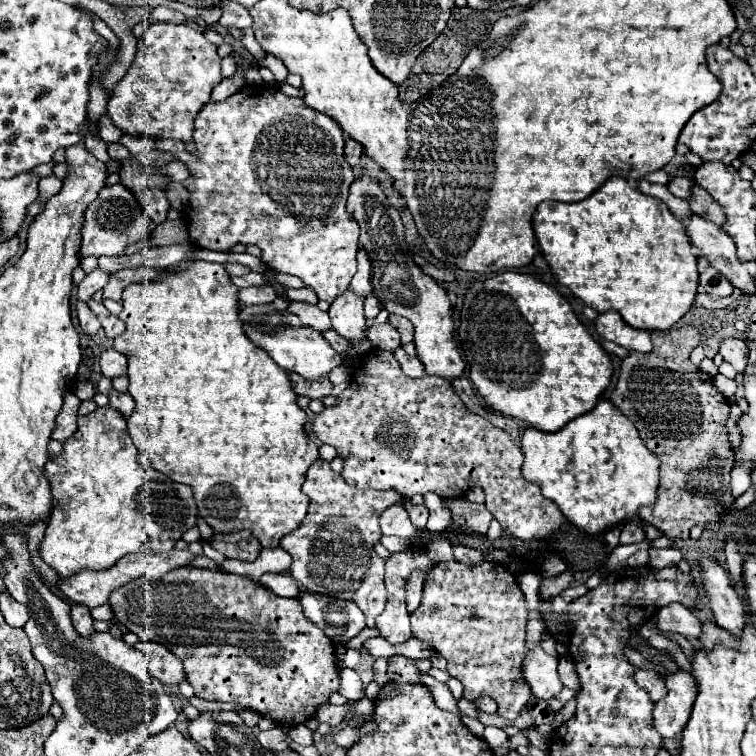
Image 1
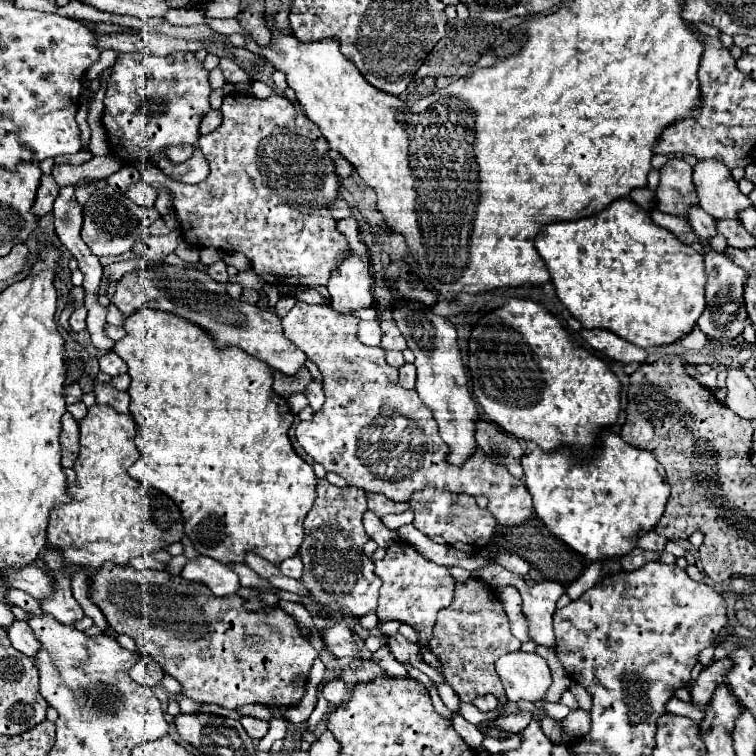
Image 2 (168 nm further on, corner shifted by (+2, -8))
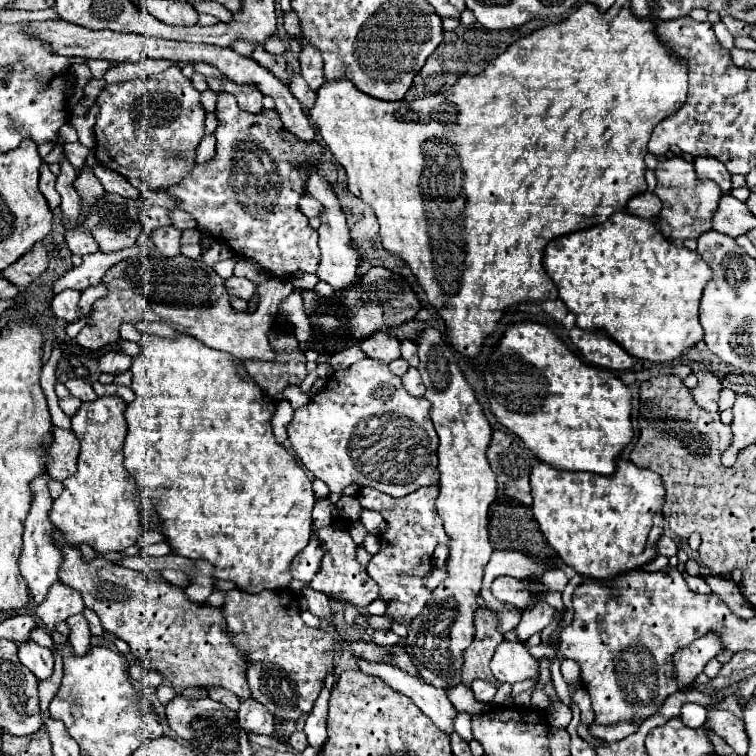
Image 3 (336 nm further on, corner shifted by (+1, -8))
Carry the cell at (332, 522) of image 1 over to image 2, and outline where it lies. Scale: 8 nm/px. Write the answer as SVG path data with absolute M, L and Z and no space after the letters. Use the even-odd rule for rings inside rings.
M319 479L317 499L305 517L305 541L299 549L299 555L305 563L301 583L311 591L317 603L335 607L345 617L351 619L359 619L369 611L377 609L377 599L381 589L381 579L373 573L373 561L363 553L363 543L369 541L361 521L365 511L367 511L365 491L355 487L339 489L331 485L327 479ZM315 573L319 575L317 581L321 581L323 577L323 581L327 581L323 583L323 587L329 585L331 589L327 599L325 593L321 593L321 583L313 583Z

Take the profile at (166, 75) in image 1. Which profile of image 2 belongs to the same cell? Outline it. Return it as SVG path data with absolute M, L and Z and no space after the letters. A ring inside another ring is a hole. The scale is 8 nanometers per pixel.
M121 53L113 65L113 71L107 81L107 91L103 99L103 117L101 123L107 129L107 145L109 153L117 157L121 163L135 163L145 161L157 165L165 175L169 175L175 181L195 185L209 175L209 165L203 155L191 155L189 161L181 165L173 165L165 155L165 145L193 145L197 147L199 137L199 123L201 117L211 109L209 107L209 71L203 67L201 61L195 59L193 53L173 53L169 57L153 57L143 53Z

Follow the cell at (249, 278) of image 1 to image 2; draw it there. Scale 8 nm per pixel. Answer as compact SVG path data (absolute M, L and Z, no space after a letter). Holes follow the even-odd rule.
M223 261L211 263L211 265L207 267L207 273L209 273L215 281L225 281L225 279L229 277L229 273L227 273L227 265L225 265Z

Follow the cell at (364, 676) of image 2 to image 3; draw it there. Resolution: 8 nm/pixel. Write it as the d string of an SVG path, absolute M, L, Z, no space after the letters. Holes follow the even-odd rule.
M358 659L357 665L360 671L373 676L378 676L384 683L392 685L394 689L398 689L400 693L408 695L414 705L432 717L432 721L436 721L436 725L446 731L452 733L454 731L454 717L456 717L456 709L454 705L448 701L446 691L438 689L434 685L430 685L428 681L424 681L418 675L410 675L398 667L392 667L389 664L369 662L365 659Z

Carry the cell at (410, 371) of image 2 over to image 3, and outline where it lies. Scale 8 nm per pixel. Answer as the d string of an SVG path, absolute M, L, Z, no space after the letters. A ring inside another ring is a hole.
M410 367L410 369L402 375L402 383L404 383L404 387L408 389L410 395L416 395L416 397L422 397L422 395L424 395L424 385L422 385L422 379L420 379L418 369Z

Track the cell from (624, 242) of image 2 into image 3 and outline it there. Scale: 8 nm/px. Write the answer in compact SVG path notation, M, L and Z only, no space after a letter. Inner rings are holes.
M626 209L612 215L612 221L574 231L552 239L544 249L544 269L558 287L558 295L576 315L580 329L602 329L620 343L632 357L646 361L672 361L702 339L698 307L704 285L712 277L710 267L698 251L690 251L662 237L654 223L636 217Z

